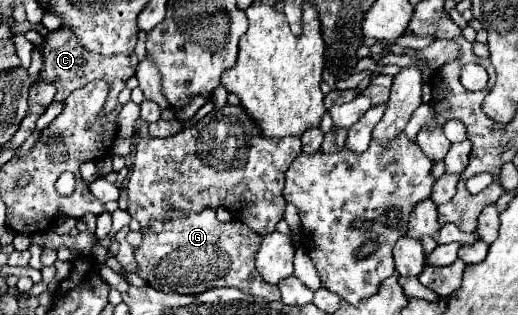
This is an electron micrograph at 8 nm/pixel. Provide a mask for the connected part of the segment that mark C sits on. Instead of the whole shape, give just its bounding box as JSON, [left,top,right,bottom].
[40,29,134,101]

